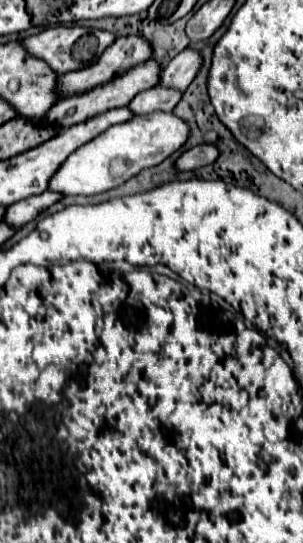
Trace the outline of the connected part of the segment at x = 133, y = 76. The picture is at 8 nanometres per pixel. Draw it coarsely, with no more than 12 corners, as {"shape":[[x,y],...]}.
{"shape":[[148,60],[88,92],[62,98],[44,120],[68,128],[160,82]]}

